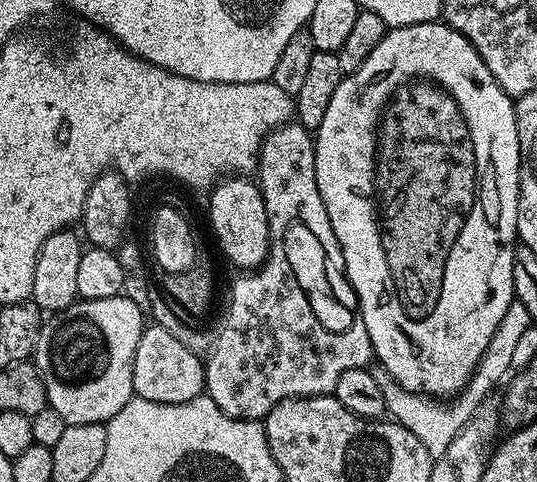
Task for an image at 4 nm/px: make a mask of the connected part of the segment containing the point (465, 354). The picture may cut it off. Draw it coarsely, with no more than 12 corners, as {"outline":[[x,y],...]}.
{"outline":[[445,22],[333,90],[374,359],[469,384],[515,300],[515,100]]}

